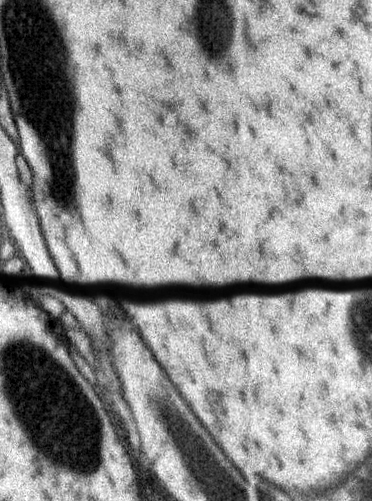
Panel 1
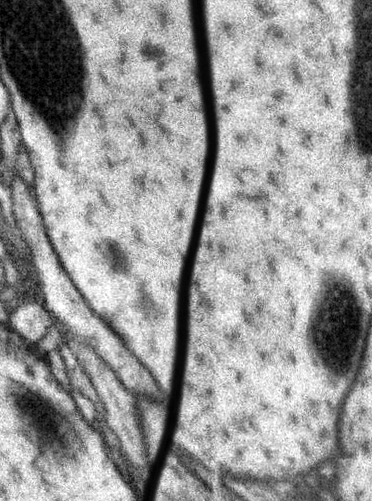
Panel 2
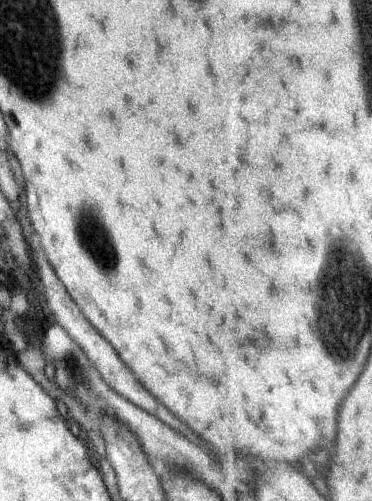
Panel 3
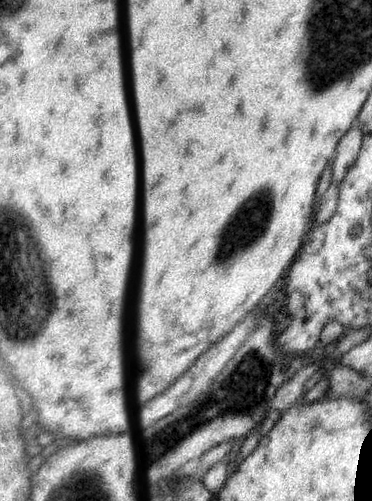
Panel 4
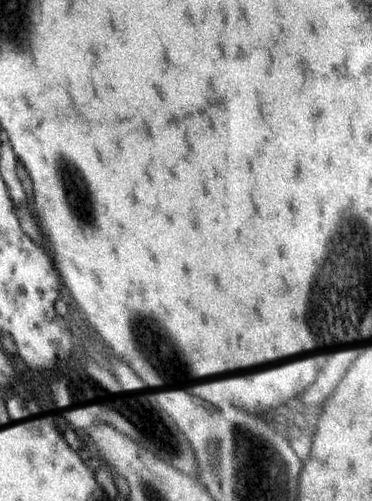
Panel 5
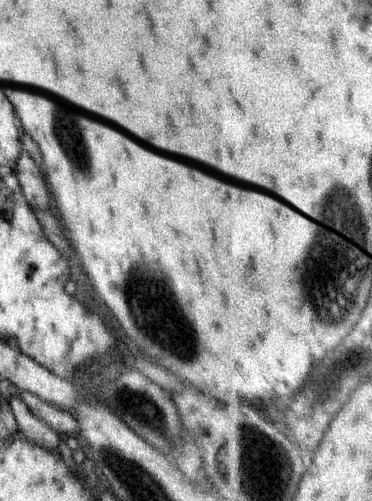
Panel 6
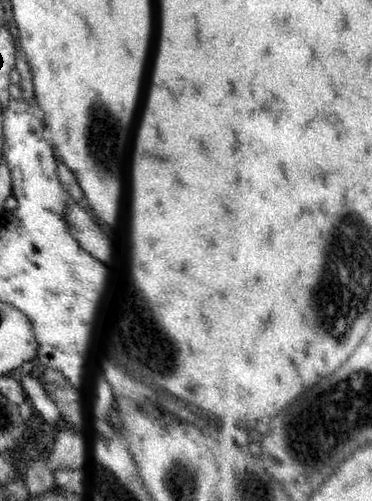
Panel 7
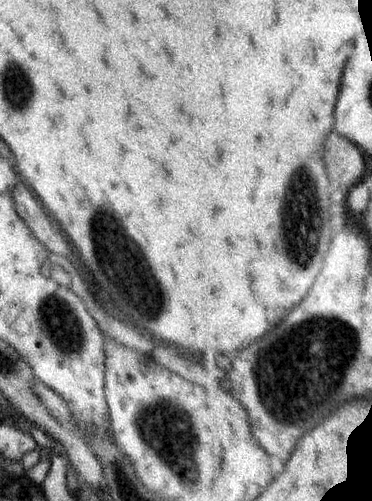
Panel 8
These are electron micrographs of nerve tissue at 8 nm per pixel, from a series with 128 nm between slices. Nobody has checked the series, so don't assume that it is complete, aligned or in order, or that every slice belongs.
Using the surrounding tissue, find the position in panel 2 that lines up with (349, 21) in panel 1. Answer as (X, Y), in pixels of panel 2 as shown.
(331, 16)

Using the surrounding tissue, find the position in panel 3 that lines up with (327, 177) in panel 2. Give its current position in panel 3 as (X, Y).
(339, 178)

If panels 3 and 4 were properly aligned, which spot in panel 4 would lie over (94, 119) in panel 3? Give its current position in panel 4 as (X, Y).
(249, 126)

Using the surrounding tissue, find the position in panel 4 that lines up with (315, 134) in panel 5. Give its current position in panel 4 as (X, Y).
(59, 116)

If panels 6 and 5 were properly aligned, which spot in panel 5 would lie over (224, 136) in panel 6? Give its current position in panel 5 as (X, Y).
(231, 126)

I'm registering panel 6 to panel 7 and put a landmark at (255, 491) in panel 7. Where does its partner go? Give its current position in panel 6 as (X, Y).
(261, 458)

